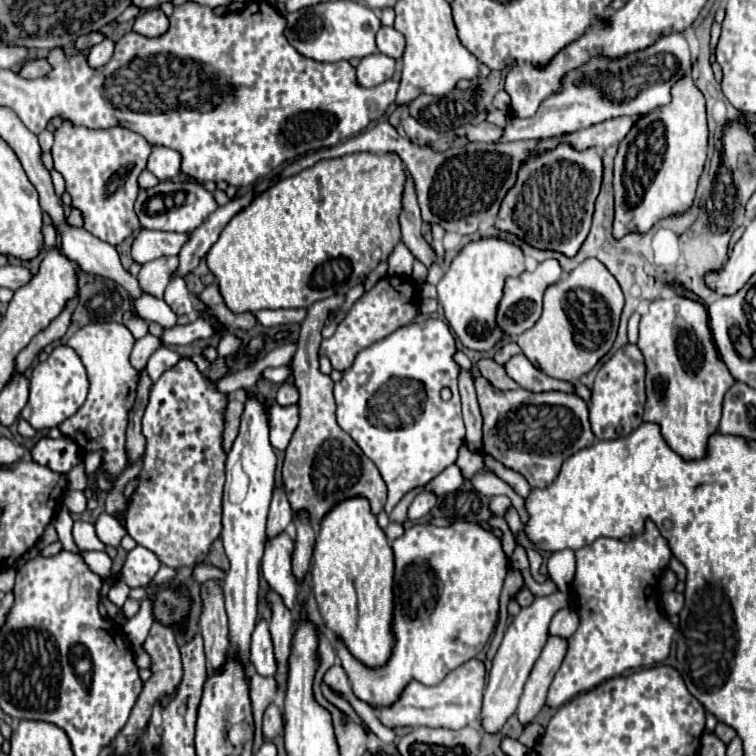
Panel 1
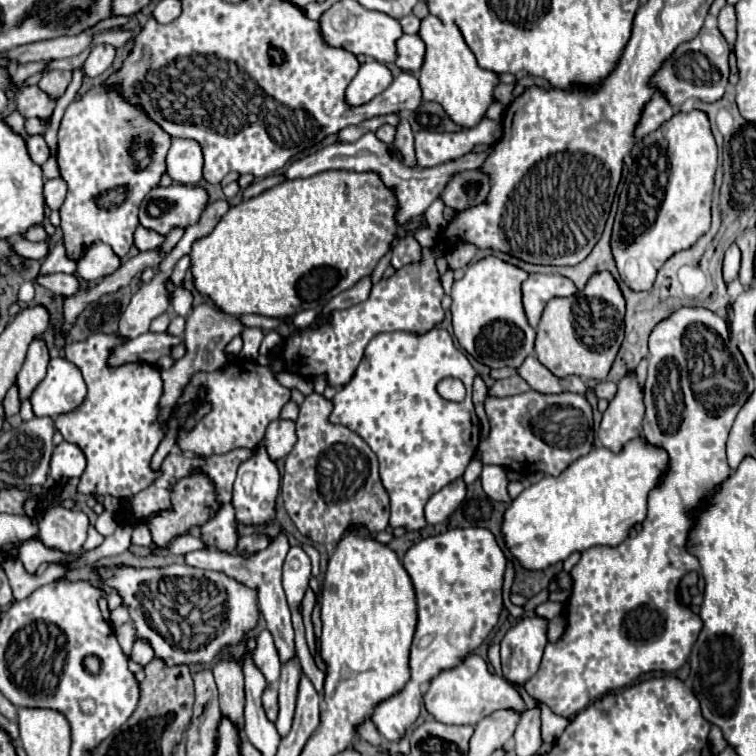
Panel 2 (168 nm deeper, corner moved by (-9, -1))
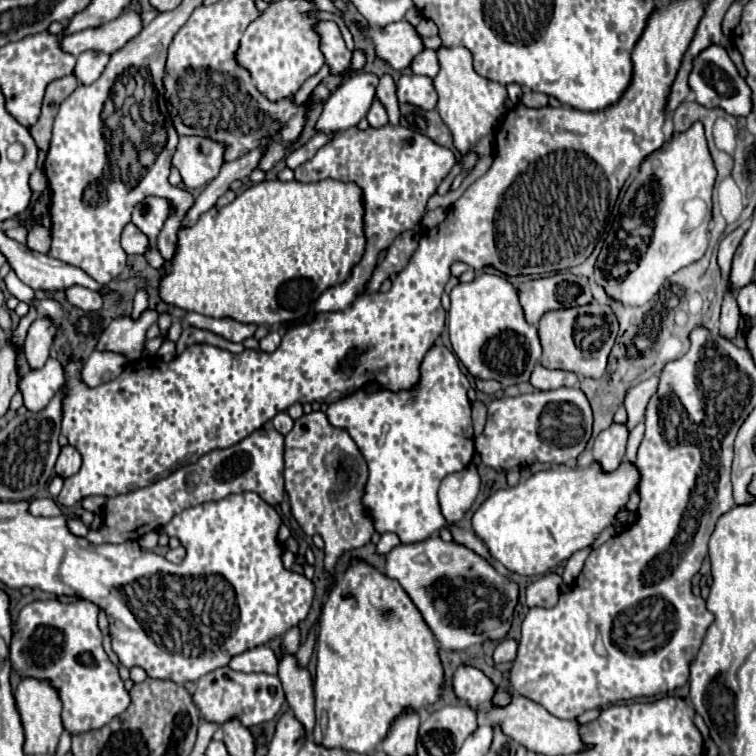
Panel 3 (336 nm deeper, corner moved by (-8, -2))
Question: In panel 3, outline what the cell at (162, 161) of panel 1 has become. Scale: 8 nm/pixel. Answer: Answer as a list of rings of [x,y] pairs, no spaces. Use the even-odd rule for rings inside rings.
[[[180,136],[172,166],[178,168],[186,188],[204,188],[210,184],[222,166],[220,144],[200,136]]]

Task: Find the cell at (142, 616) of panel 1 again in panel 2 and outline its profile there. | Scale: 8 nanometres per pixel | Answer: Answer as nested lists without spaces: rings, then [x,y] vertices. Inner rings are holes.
[[[137,641],[135,645],[133,645],[133,653],[131,653],[131,661],[135,661],[135,663],[139,663],[141,667],[145,667],[151,659],[153,659],[155,655],[153,655],[153,649],[149,647],[149,643],[147,641]]]

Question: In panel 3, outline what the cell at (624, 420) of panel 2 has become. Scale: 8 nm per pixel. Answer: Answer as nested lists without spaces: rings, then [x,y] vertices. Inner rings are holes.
[[[612,424],[608,430],[600,432],[594,440],[594,448],[592,448],[594,460],[600,462],[606,472],[616,470],[618,464],[624,460],[626,440],[628,440],[628,426]]]

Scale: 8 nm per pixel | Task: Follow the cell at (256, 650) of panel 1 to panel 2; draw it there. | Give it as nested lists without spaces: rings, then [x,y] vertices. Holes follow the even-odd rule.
[[[263,631],[255,639],[255,649],[253,649],[253,663],[255,667],[265,675],[269,683],[275,683],[281,673],[281,663],[277,649],[273,645],[273,637],[269,631]]]

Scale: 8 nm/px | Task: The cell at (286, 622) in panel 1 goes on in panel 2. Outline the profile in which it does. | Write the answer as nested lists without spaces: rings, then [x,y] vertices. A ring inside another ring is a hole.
[[[297,657],[281,667],[281,677],[277,681],[279,683],[279,717],[275,721],[277,731],[279,731],[281,737],[285,737],[291,729],[299,677],[301,677],[301,665],[299,665]]]

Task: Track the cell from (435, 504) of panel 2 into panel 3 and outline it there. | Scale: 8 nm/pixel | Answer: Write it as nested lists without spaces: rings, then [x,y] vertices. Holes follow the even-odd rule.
[[[474,464],[456,474],[448,474],[438,490],[438,500],[444,520],[448,524],[458,522],[472,506],[478,492],[480,492],[480,476]]]

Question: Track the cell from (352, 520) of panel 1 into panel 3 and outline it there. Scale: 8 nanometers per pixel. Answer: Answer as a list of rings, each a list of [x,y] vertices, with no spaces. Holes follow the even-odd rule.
[[[350,558],[348,570],[336,578],[324,600],[318,626],[314,744],[322,744],[324,748],[342,748],[356,754],[372,754],[378,742],[386,736],[390,722],[400,712],[406,708],[420,710],[438,700],[442,676],[438,642],[404,588],[368,562]]]

